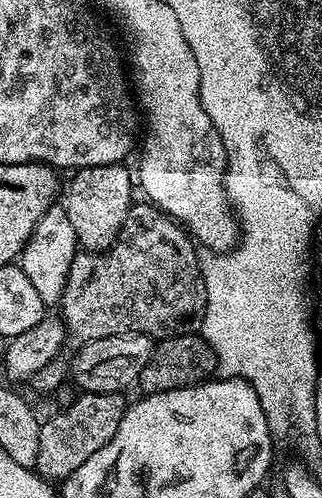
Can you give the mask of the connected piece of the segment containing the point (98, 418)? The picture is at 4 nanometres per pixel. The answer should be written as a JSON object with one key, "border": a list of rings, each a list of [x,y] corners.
{"border":[[[116,390],[85,391],[74,401],[70,407],[62,409],[58,415],[53,415],[49,420],[41,423],[39,433],[39,453],[37,454],[38,475],[46,481],[64,481],[73,478],[73,475],[103,445],[115,437],[115,429],[119,429],[119,421],[123,421],[127,399],[124,399]]]}

